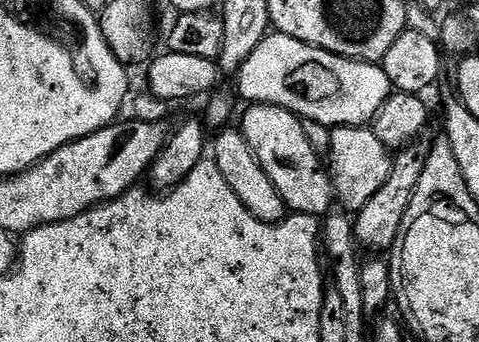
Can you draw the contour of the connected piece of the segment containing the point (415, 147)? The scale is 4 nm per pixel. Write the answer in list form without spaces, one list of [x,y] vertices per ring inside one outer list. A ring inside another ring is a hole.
[[[414,140],[396,151],[391,176],[387,176],[387,184],[383,184],[383,188],[379,188],[379,192],[375,192],[375,196],[371,196],[371,200],[367,200],[367,204],[363,204],[363,208],[356,211],[354,230],[357,233],[357,241],[366,251],[369,249],[373,250],[369,252],[385,252],[381,250],[389,250],[392,246],[394,249],[398,245],[404,213],[407,212],[415,188],[422,179],[423,168],[427,165],[427,158],[433,146],[432,141],[421,141]]]

